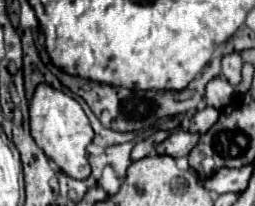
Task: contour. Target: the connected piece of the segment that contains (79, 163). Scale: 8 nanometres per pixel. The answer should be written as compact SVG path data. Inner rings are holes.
M38 85L34 99L30 103L30 129L32 129L32 137L36 145L46 153L50 161L58 165L60 171L64 171L66 175L74 179L86 179L90 175L92 169L88 163L86 147L92 143L94 131L90 127L90 121L84 109L74 97L50 85Z

